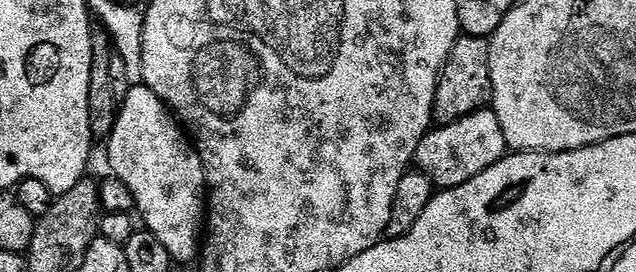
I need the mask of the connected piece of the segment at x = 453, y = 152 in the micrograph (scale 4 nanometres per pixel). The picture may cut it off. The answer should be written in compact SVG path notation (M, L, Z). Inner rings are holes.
M483 110L427 132L418 147L416 168L433 182L435 189L455 188L500 162L507 152L504 130L496 114L492 110Z

